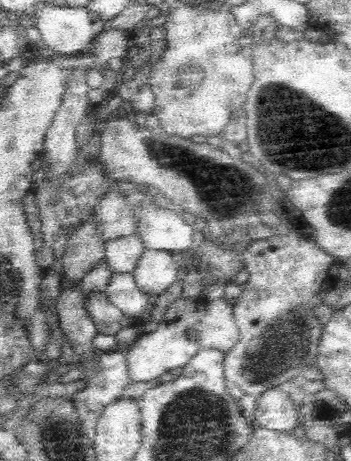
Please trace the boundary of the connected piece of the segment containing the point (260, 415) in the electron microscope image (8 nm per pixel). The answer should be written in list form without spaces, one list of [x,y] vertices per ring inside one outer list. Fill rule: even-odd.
[[[280,386],[268,389],[257,399],[252,421],[255,427],[282,432],[292,432],[300,424],[298,409]]]

